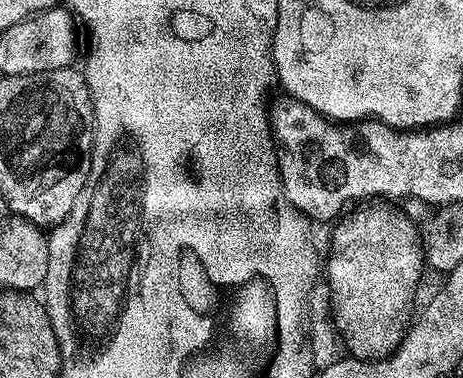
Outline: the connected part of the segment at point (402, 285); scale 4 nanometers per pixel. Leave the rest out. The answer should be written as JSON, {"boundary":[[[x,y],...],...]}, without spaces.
{"boundary":[[[376,200],[371,204],[365,204],[362,212],[356,213],[356,218],[348,219],[348,222],[341,226],[341,230],[334,236],[334,248],[332,249],[332,290],[334,291],[334,310],[330,313],[335,333],[339,341],[344,341],[344,346],[349,355],[353,358],[361,358],[367,362],[376,362],[380,358],[389,358],[400,346],[400,341],[408,332],[408,327],[414,318],[412,305],[416,302],[416,293],[420,290],[419,274],[426,270],[426,259],[424,257],[424,239],[422,230],[417,223],[410,220],[410,216],[405,214],[399,205],[388,200]]]}

